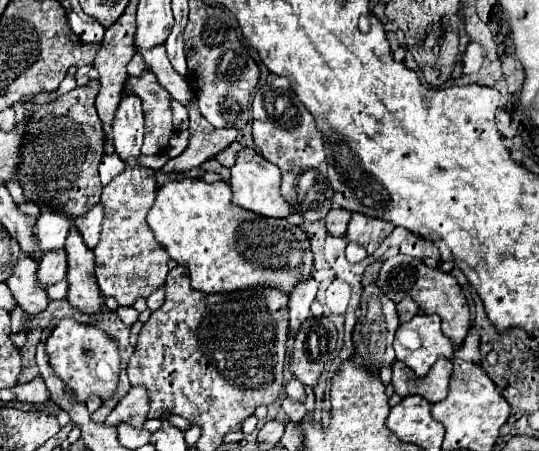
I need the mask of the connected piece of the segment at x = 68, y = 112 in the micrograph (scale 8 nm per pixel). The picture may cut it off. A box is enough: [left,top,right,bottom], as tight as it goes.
[16,81,104,217]

